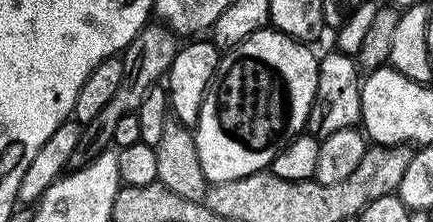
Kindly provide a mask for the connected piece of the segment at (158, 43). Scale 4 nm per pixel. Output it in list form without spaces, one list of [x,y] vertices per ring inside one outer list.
[[[160,22],[146,23],[145,27],[138,32],[123,53],[123,82],[111,98],[111,102],[107,102],[107,107],[100,114],[95,114],[93,123],[88,125],[87,131],[81,137],[81,145],[75,150],[75,154],[71,154],[70,169],[85,168],[95,154],[110,151],[119,121],[127,118],[127,114],[137,113],[143,98],[147,98],[147,90],[158,87],[162,83],[178,47],[178,37]]]

